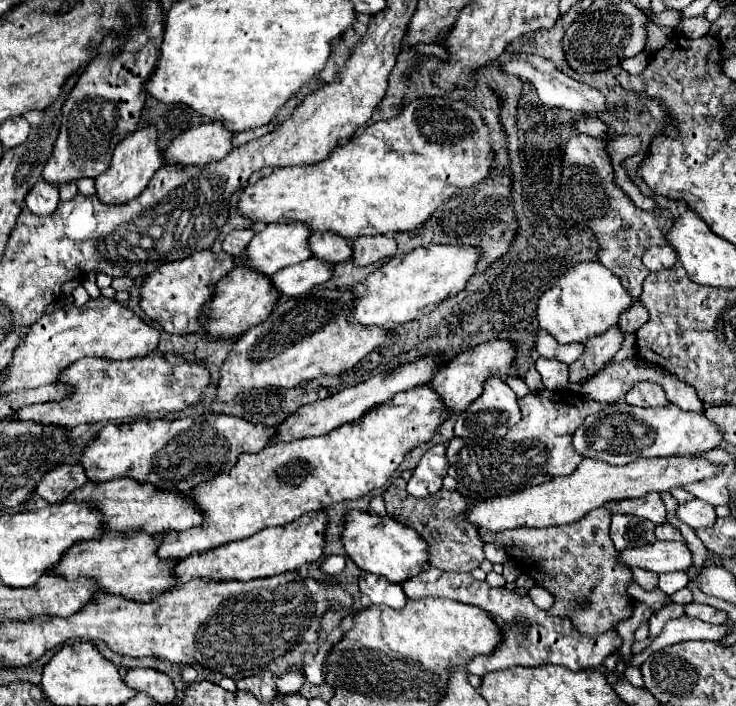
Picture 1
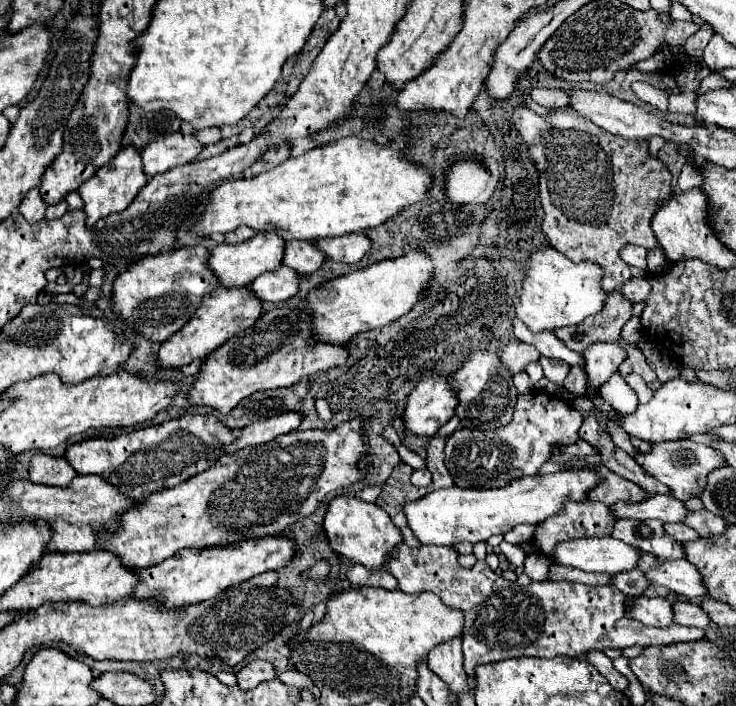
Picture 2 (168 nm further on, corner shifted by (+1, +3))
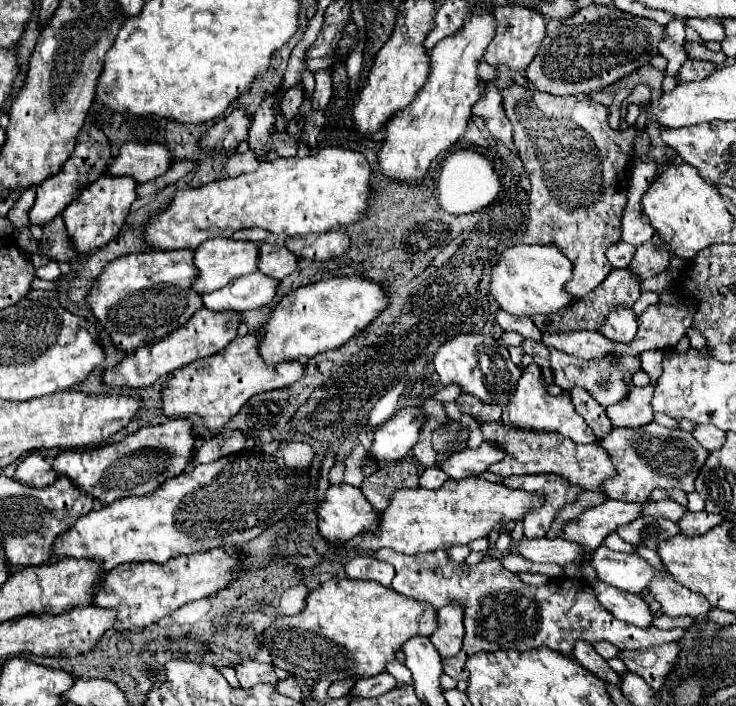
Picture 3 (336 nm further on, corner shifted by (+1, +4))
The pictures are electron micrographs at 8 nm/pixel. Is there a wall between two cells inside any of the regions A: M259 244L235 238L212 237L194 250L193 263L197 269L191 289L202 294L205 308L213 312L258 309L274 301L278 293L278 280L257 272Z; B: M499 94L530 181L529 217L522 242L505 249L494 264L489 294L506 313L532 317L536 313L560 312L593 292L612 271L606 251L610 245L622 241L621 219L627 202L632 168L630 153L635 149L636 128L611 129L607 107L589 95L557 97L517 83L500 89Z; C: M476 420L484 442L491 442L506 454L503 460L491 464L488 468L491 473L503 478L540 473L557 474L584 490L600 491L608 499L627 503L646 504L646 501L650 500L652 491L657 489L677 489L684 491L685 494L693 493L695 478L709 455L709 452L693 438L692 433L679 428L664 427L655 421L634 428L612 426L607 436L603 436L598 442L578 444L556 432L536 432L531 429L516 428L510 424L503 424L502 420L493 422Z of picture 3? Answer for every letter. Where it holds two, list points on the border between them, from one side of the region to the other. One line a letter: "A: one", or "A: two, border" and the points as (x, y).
A: two, border (256, 272), (248, 272), (238, 276), (221, 288), (202, 294)
B: two, border (522, 242), (553, 243), (568, 258), (572, 265), (572, 274), (564, 287), (575, 300)
C: two, border (598, 442), (610, 458), (615, 472), (600, 484), (600, 490)

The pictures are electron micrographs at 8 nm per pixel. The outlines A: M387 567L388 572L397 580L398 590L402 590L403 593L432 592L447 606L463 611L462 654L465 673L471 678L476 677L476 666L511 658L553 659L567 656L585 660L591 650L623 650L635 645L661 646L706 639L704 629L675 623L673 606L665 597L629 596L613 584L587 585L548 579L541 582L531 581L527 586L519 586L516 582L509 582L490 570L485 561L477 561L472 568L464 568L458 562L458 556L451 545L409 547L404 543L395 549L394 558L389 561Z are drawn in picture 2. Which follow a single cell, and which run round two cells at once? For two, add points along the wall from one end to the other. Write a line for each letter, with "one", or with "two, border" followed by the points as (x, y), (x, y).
A: two, border (634, 597), (627, 609), (630, 617), (645, 625), (657, 627), (666, 627), (675, 623)

